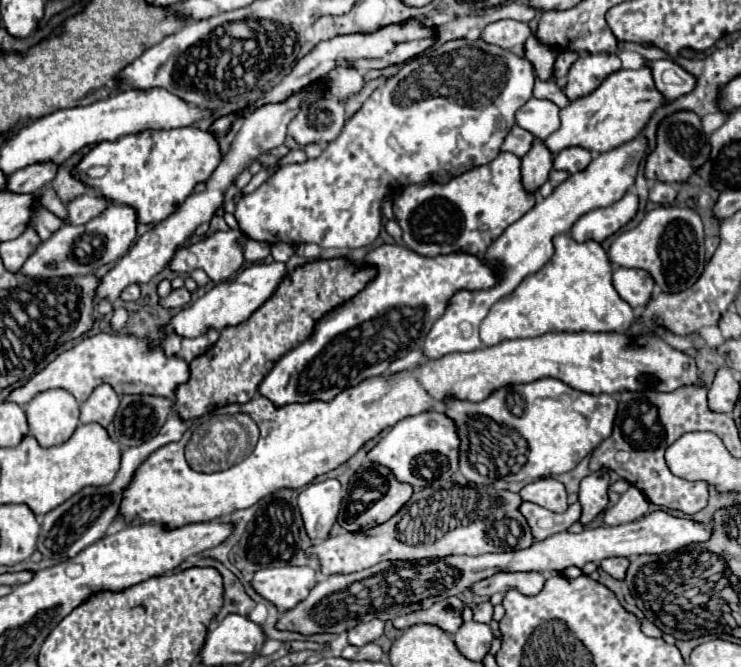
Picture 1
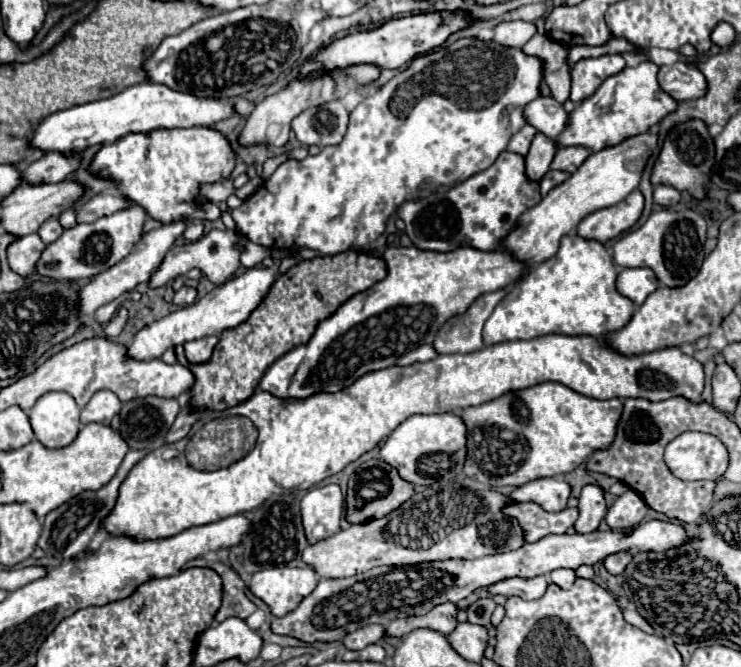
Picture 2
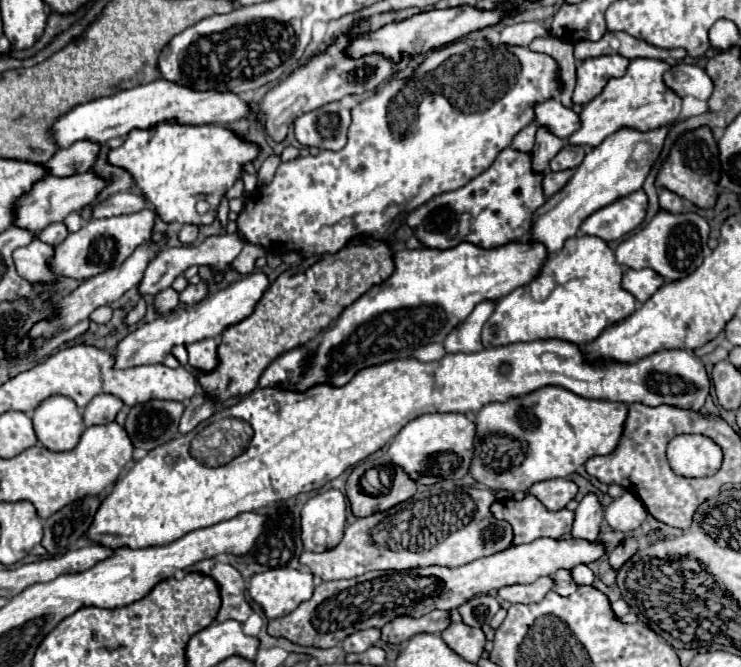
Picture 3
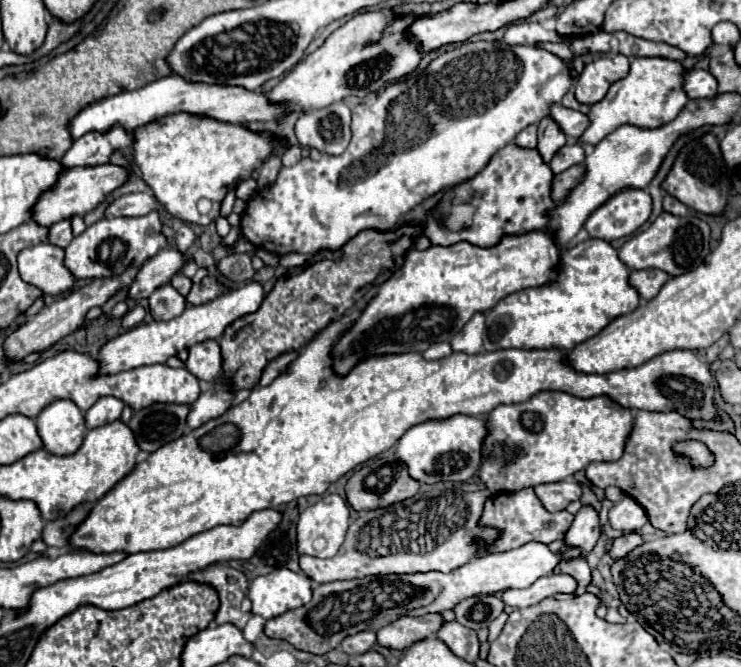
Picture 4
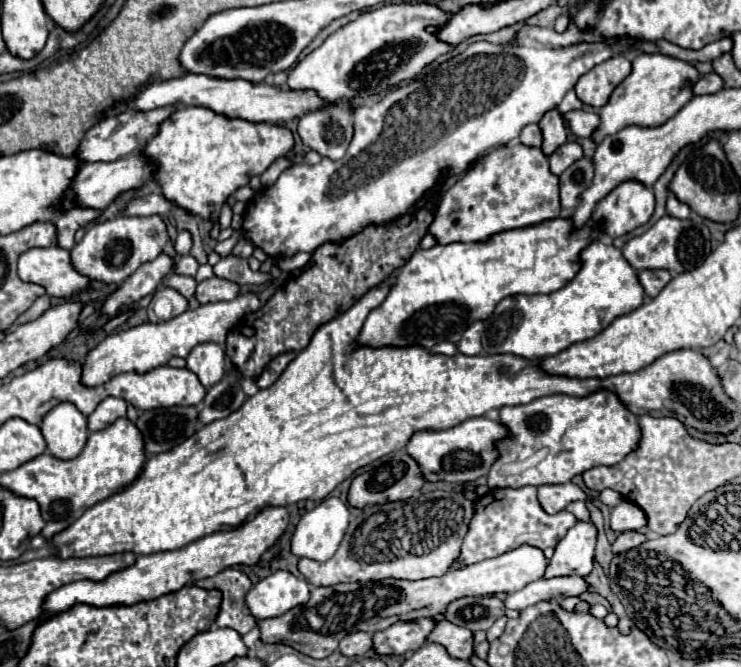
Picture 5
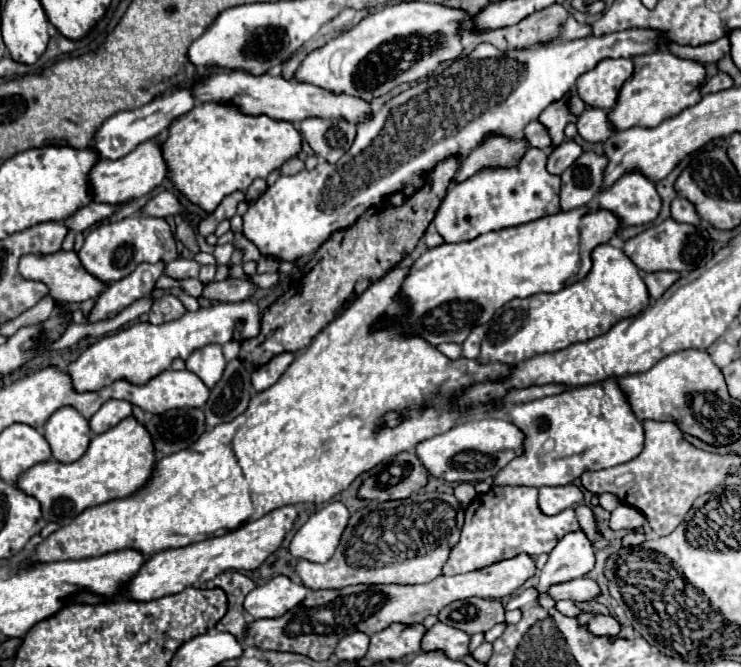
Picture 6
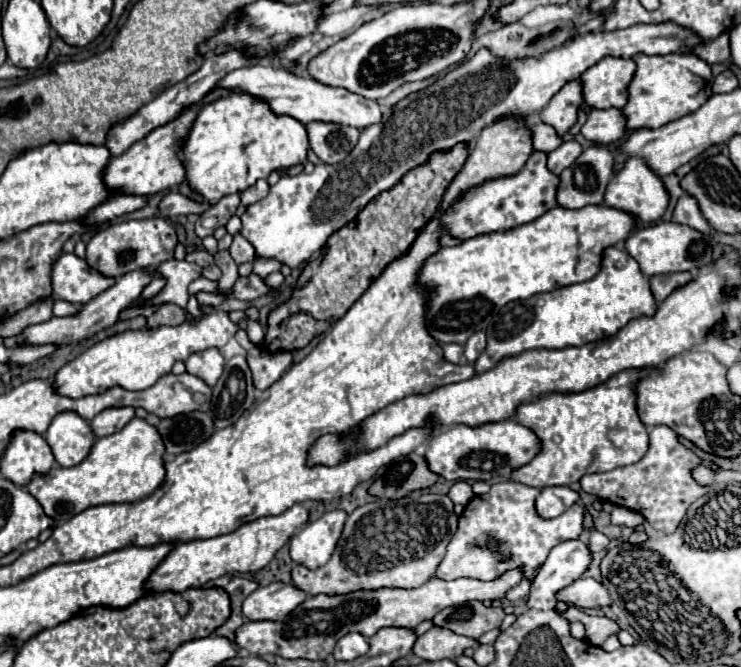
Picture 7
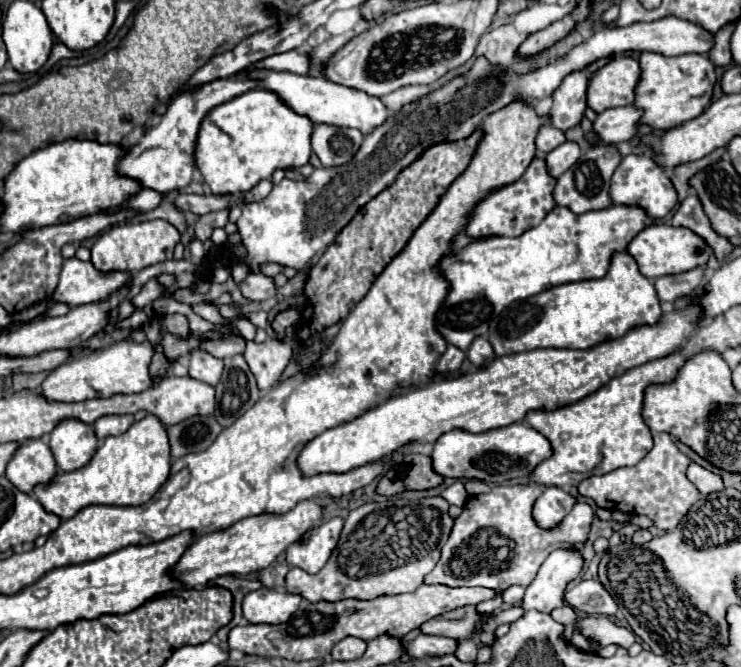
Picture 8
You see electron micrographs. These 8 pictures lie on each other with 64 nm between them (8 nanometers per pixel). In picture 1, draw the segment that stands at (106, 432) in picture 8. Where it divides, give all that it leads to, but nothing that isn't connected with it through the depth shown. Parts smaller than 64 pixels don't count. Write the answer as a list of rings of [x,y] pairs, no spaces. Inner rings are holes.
[[[100,384],[80,404],[80,422],[82,424],[96,422],[106,428],[112,422],[116,410],[118,410],[118,404],[120,404],[120,398],[114,392],[114,388],[110,388],[110,384]]]

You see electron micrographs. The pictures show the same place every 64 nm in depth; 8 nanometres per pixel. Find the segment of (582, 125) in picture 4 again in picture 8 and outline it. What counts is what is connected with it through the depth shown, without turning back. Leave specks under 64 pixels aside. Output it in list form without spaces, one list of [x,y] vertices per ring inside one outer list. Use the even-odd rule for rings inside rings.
[[[634,106],[624,108],[608,108],[600,114],[596,114],[596,120],[592,122],[592,132],[598,136],[598,140],[606,144],[618,144],[624,140],[630,140],[638,134],[638,118],[642,112]]]

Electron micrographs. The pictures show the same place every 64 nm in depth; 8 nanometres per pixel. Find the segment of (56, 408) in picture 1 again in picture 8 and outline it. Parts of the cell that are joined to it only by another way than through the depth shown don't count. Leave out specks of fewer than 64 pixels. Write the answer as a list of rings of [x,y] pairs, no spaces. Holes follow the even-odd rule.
[[[64,418],[50,432],[48,442],[56,464],[64,472],[72,472],[74,468],[82,468],[94,456],[94,448],[98,448],[98,438],[94,428],[76,418]]]

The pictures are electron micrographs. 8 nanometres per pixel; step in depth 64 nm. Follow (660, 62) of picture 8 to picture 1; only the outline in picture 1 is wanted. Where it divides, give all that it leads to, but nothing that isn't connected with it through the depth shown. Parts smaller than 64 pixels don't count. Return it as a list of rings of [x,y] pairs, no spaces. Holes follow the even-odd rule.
[[[648,68],[618,70],[610,74],[592,94],[572,100],[568,106],[560,108],[562,124],[544,140],[544,144],[552,154],[570,146],[580,146],[598,154],[608,152],[636,138],[660,104],[664,104],[664,96],[656,90]]]

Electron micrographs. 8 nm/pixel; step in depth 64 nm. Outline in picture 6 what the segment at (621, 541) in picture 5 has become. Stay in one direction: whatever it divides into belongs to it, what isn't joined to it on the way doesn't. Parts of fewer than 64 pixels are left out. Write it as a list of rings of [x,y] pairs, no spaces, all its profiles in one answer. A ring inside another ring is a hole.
[[[630,530],[624,538],[622,538],[622,546],[638,546],[646,540],[644,532],[642,530]]]

